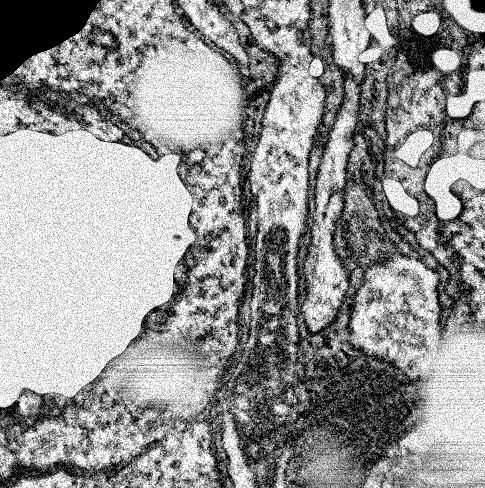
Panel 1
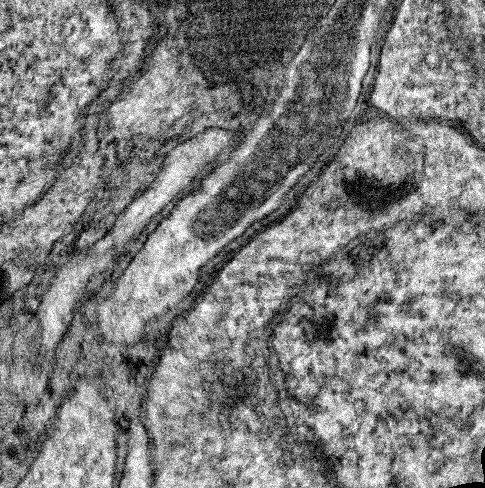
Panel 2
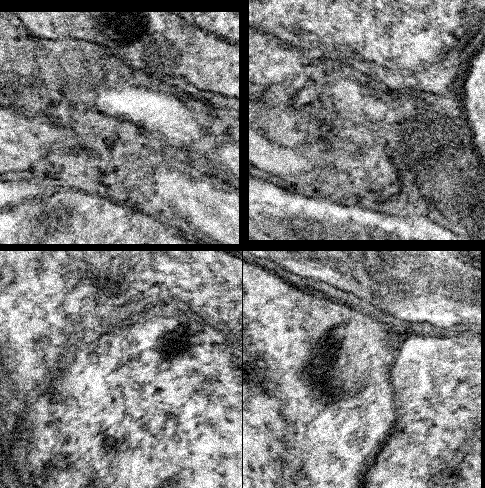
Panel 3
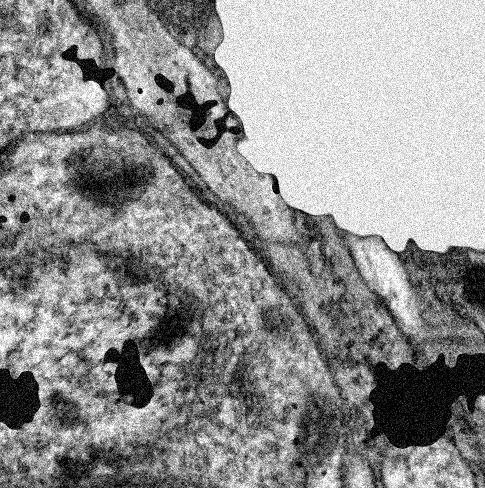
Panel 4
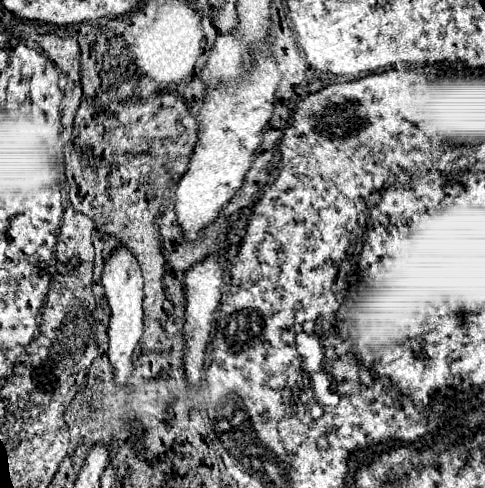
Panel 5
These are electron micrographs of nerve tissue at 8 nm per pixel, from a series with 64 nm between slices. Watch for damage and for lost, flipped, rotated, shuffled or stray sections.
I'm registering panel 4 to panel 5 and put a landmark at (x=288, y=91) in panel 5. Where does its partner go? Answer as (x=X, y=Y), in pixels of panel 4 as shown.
(x=140, y=121)

